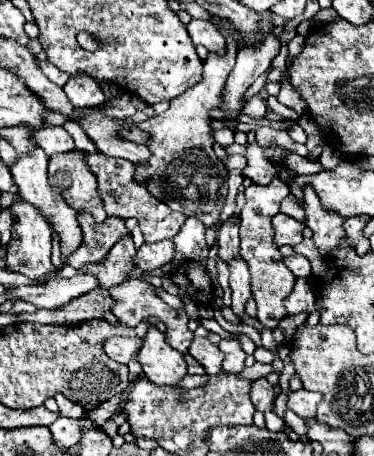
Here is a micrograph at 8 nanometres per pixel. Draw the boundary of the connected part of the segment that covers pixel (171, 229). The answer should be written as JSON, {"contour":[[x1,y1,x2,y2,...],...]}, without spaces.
{"contour":[[90,153,90,155,86,155,86,165,98,179,98,195,104,203,104,211,108,213,108,217,120,217,120,219,134,217,134,219,138,219,138,227,144,235,144,241,172,239,180,231,182,223,186,221,186,215,172,211,162,201,156,201,144,189,144,185,136,185,136,181,132,181,134,165,130,161,124,161,118,157,108,157,102,153]]}

